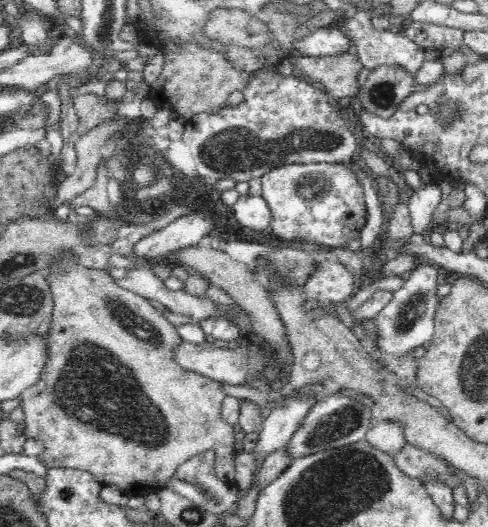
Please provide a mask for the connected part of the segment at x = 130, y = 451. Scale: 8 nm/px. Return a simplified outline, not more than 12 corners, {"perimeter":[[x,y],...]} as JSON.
{"perimeter":[[76,255],[47,277],[47,468],[141,496],[234,471],[220,382],[146,298]]}

